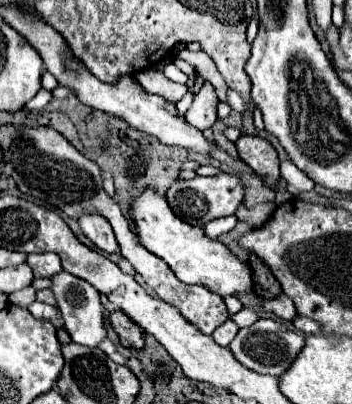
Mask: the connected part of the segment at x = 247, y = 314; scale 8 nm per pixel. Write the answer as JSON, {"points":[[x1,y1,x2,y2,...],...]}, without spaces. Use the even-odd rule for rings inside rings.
{"points":[[244,307,244,309,240,309,240,311,232,317,232,321,234,321,238,327,250,327,258,317,260,317,260,315,258,315,254,309]]}

